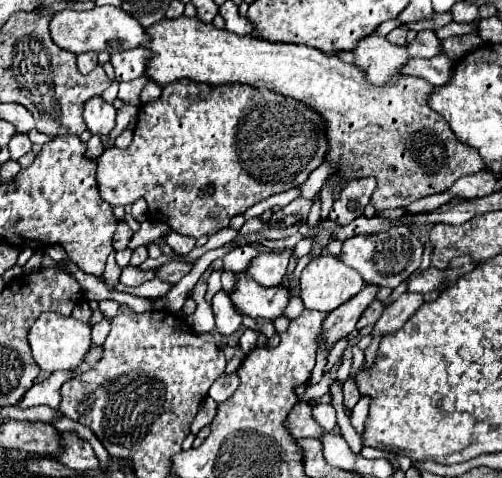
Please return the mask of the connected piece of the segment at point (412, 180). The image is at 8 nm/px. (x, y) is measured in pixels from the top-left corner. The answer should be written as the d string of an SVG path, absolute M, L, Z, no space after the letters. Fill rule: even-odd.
M193 17L161 19L145 29L151 37L141 47L153 55L145 75L165 87L181 79L207 83L213 87L241 83L257 89L271 89L311 105L327 123L329 153L325 161L337 163L337 175L345 181L375 177L377 191L371 203L375 209L405 207L415 199L447 191L457 179L485 169L479 153L457 141L445 119L429 109L427 101L435 87L419 77L403 75L393 85L371 85L357 65L343 63L337 55L327 55L307 45L287 45L235 35L201 23Z

